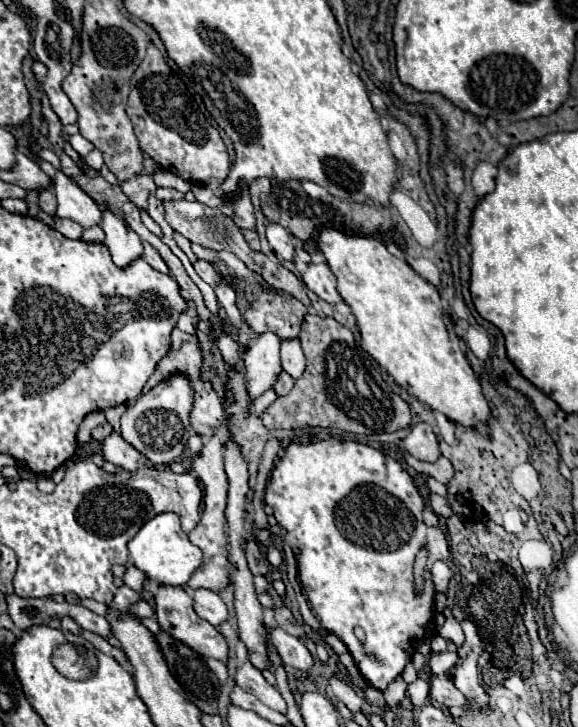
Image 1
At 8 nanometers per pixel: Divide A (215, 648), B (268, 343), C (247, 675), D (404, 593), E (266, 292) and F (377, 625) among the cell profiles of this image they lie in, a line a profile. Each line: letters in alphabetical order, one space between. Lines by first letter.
A
B
C
D F
E

